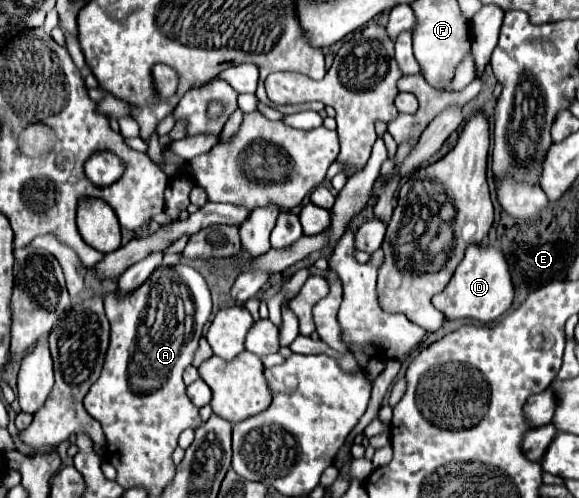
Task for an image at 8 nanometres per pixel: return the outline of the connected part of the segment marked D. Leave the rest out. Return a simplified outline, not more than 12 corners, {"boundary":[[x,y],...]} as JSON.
{"boundary":[[471,245],[433,297],[447,321],[491,323],[513,303],[503,253]]}

